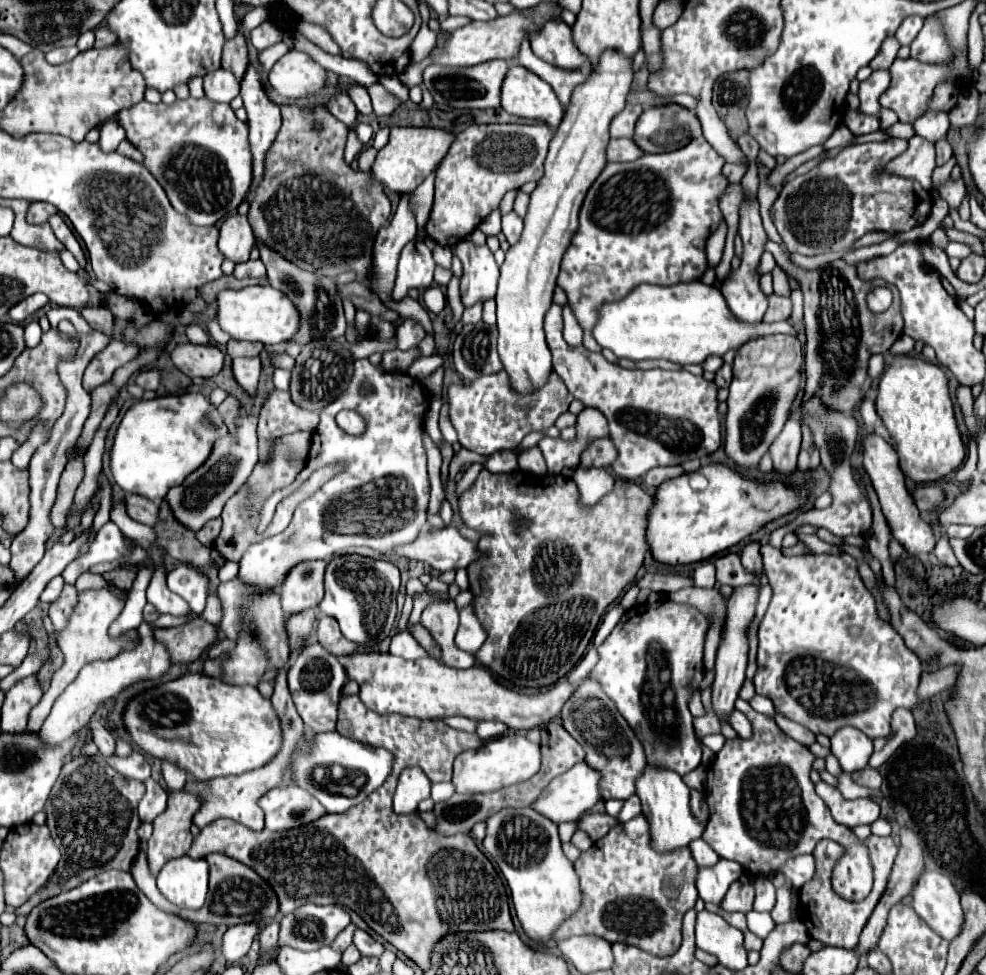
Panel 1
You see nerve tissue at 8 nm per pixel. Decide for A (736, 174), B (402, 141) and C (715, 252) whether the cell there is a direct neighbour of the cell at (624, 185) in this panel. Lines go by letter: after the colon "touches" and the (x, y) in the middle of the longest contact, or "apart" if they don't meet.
A: touches (722, 174)
B: apart
C: touches (707, 240)

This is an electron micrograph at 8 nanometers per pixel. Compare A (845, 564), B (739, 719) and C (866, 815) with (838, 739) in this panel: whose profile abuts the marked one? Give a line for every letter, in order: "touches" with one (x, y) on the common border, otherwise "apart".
A: touches (857, 729)
B: apart
C: apart

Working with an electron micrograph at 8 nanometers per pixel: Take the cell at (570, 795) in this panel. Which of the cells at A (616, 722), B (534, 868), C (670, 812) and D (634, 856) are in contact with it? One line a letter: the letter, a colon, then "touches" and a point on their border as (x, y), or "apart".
A: touches (599, 773)
B: touches (544, 815)
C: apart
D: apart

